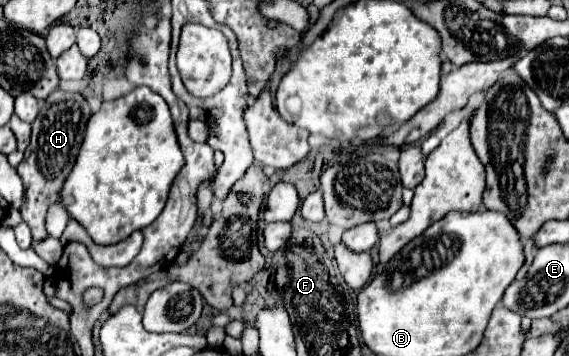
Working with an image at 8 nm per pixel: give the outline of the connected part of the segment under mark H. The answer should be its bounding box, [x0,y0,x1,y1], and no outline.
[17,91,91,241]

